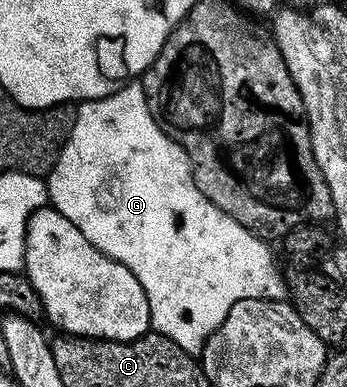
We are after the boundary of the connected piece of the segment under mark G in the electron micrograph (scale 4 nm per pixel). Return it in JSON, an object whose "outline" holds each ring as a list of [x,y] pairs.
{"outline":[[[129,81],[127,84],[121,85],[120,89],[110,96],[95,98],[77,105],[75,111],[74,128],[61,151],[60,160],[54,164],[54,168],[46,179],[48,201],[51,209],[66,216],[66,220],[70,220],[70,224],[74,224],[74,228],[78,228],[78,232],[82,232],[82,236],[86,236],[86,240],[90,240],[90,244],[94,244],[94,248],[98,248],[98,252],[110,256],[115,262],[130,268],[130,272],[134,272],[138,284],[142,284],[142,292],[146,292],[146,300],[150,304],[151,329],[155,333],[175,340],[200,337],[203,339],[206,332],[220,327],[222,320],[228,315],[230,308],[234,308],[234,304],[238,304],[238,300],[247,298],[284,300],[289,297],[290,287],[285,275],[283,273],[280,275],[280,270],[276,267],[276,258],[272,255],[271,248],[268,247],[271,245],[265,239],[259,238],[257,234],[251,234],[246,228],[242,228],[242,224],[238,224],[238,220],[226,216],[226,212],[222,212],[222,208],[218,208],[210,200],[206,200],[206,196],[202,196],[202,192],[192,179],[192,165],[186,152],[170,135],[162,132],[162,128],[154,120],[154,116],[146,104],[144,87],[139,81]]]}

